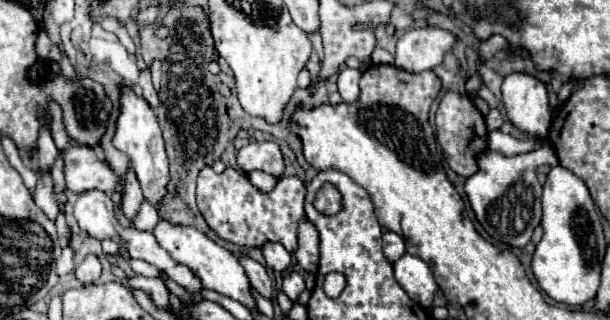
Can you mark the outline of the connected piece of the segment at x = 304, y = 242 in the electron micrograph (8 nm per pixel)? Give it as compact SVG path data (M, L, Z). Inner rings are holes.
M310 221L300 223L296 259L298 259L298 265L308 273L318 271L318 231Z

